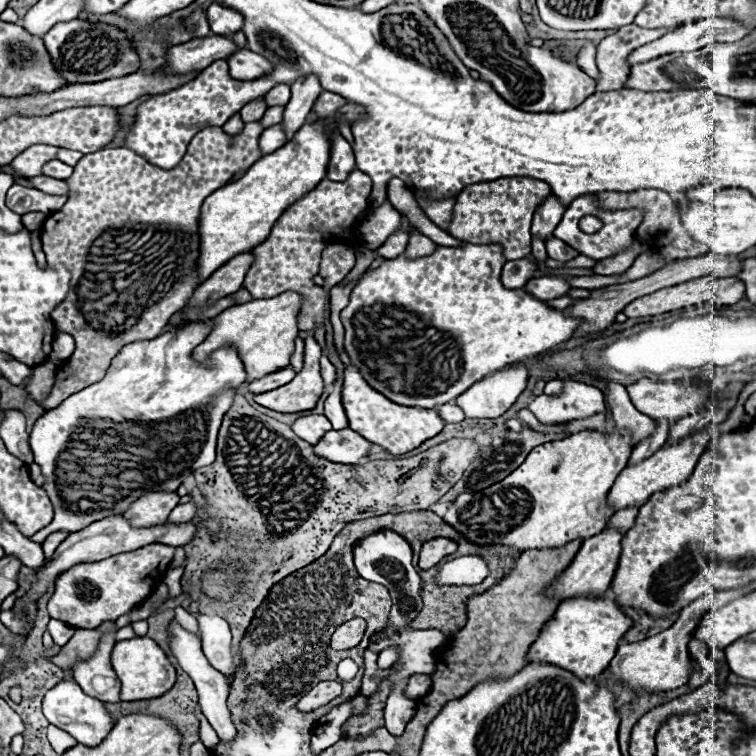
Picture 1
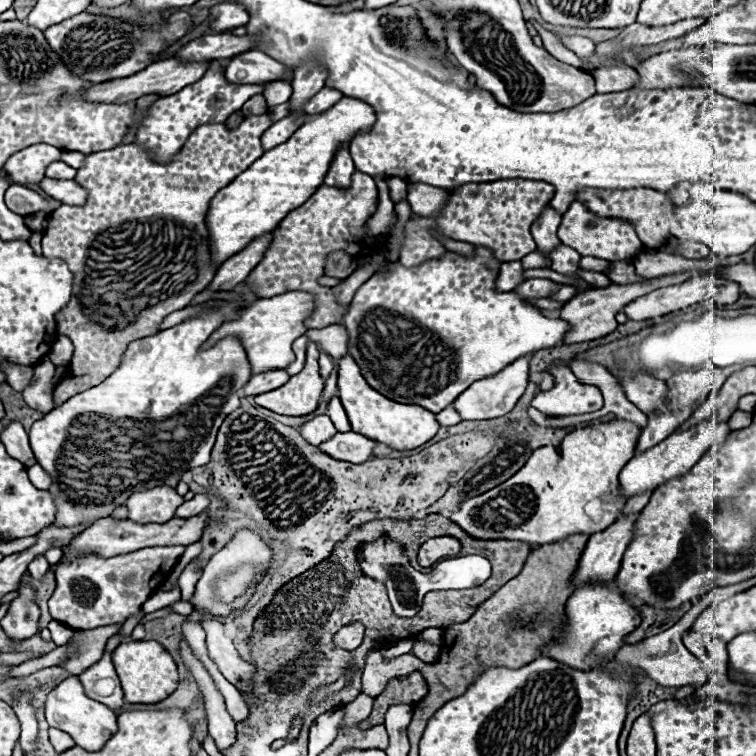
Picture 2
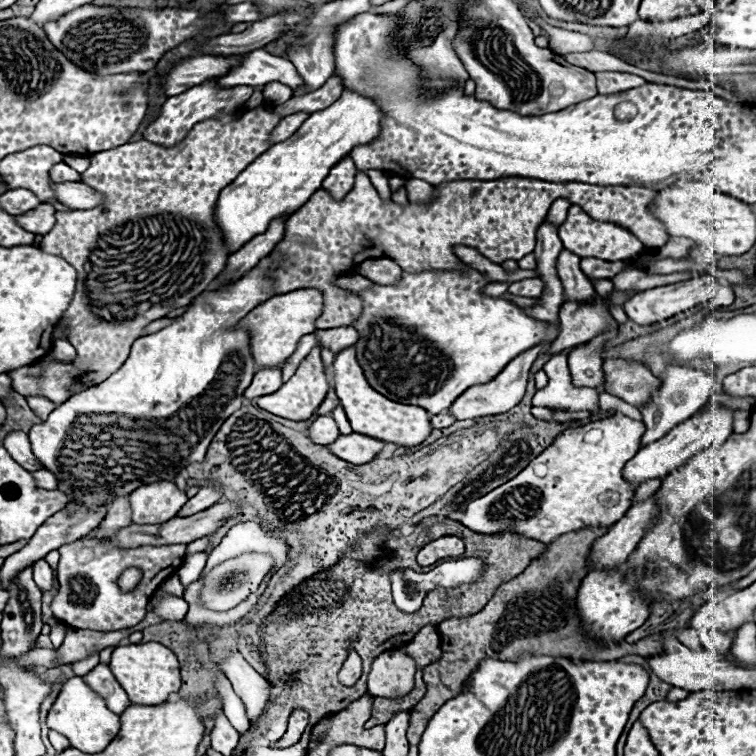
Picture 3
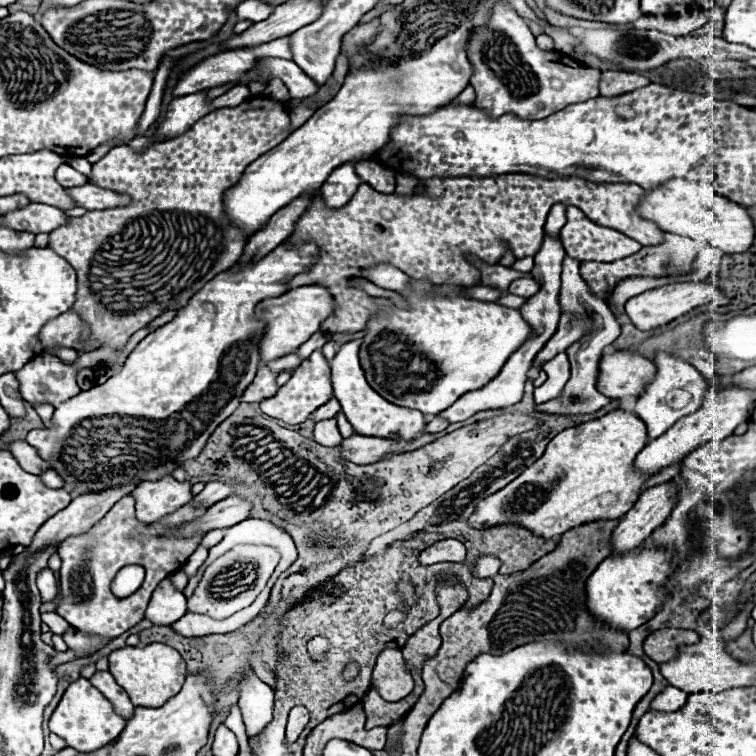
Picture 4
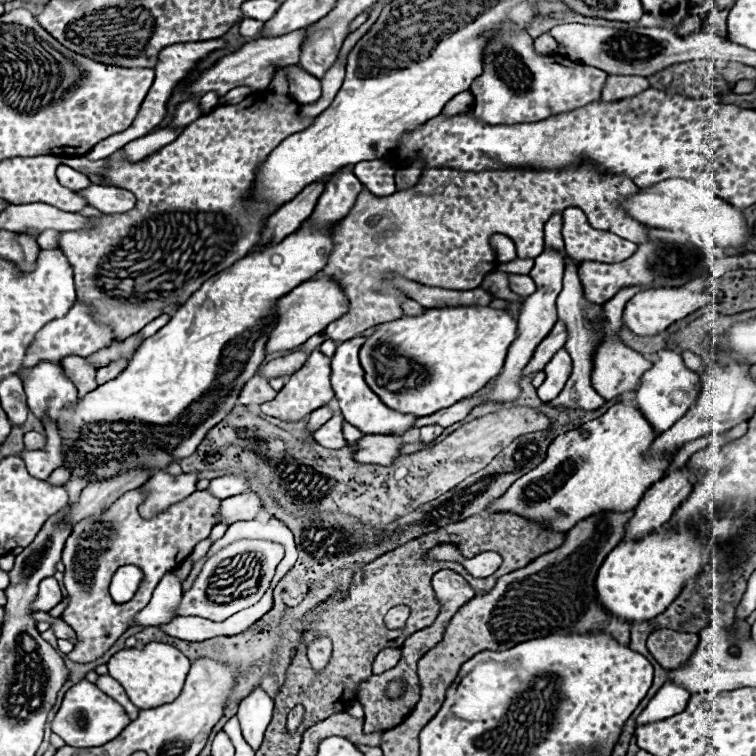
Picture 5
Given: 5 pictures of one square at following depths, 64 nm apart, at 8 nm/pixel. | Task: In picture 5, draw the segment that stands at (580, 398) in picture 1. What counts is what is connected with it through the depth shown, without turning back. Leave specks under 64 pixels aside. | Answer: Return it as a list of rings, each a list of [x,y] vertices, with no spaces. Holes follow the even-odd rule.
[[[562,348],[560,352],[556,352],[556,356],[550,360],[550,364],[544,368],[544,372],[546,372],[546,380],[538,388],[538,396],[542,402],[548,402],[548,400],[554,400],[562,392],[562,386],[566,384],[570,372],[572,372],[572,358],[570,358],[568,350]]]

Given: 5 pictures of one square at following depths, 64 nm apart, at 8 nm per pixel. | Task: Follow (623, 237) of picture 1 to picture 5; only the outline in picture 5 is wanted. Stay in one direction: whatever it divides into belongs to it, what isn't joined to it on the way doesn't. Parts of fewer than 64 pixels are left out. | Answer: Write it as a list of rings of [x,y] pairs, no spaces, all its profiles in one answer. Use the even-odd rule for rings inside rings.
[[[568,208],[562,212],[562,236],[566,254],[576,260],[596,262],[624,262],[636,252],[636,244],[624,240],[612,232],[594,230],[580,208]]]

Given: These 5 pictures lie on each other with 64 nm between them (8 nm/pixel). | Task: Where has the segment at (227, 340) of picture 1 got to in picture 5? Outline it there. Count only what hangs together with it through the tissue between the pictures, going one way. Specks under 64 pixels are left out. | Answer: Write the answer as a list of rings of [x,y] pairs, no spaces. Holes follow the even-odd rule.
[[[330,276],[312,278],[296,286],[292,292],[288,292],[284,298],[278,300],[278,324],[270,334],[270,340],[266,344],[266,352],[278,352],[278,350],[290,350],[300,344],[304,344],[310,336],[322,332],[332,320],[338,320],[344,316],[348,308],[348,300],[342,292],[340,282],[332,280]]]

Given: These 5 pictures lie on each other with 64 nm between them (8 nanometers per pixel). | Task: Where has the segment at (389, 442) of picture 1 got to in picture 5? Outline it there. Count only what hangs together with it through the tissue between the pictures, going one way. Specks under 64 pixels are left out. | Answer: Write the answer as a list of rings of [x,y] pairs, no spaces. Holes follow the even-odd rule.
[[[363,336],[350,338],[350,340],[342,342],[336,348],[336,354],[332,356],[332,388],[336,392],[336,400],[340,404],[342,416],[344,416],[346,422],[350,422],[352,426],[360,428],[364,434],[392,434],[392,436],[402,436],[406,430],[410,430],[414,426],[416,416],[392,412],[368,388],[368,384],[364,382],[364,372],[362,372],[362,366],[360,366],[359,361],[359,350],[365,341],[366,337]]]

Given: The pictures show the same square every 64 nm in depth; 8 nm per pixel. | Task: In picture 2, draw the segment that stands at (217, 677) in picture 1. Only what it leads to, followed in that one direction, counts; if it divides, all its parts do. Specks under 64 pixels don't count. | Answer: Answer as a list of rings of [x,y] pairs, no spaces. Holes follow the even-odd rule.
[[[180,642],[180,654],[182,654],[186,666],[190,668],[190,672],[196,676],[196,682],[204,694],[204,706],[206,706],[206,714],[208,714],[210,736],[214,738],[218,750],[230,748],[236,742],[236,724],[232,722],[232,718],[228,716],[228,712],[224,708],[222,694],[216,690],[210,674],[204,670],[200,660],[194,658],[194,654],[186,642]]]

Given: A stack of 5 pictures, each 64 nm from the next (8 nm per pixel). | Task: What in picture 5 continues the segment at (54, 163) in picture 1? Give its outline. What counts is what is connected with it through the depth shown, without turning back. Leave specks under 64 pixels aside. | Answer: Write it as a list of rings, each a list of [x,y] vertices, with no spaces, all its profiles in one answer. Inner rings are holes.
[[[58,166],[56,176],[58,176],[60,184],[64,184],[66,188],[72,188],[72,190],[80,190],[80,188],[92,186],[92,180],[88,176],[84,176],[82,172],[76,172],[76,170],[68,168],[68,166]]]

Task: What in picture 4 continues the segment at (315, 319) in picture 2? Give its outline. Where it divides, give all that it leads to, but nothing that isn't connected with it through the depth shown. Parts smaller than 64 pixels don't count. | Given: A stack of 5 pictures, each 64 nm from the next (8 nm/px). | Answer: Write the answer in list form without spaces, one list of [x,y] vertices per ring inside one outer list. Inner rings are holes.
[[[500,174],[492,178],[484,176],[440,176],[440,180],[424,180],[424,192],[420,196],[408,194],[378,194],[372,192],[368,184],[360,184],[356,196],[348,206],[340,210],[328,210],[324,202],[312,202],[308,212],[298,220],[296,234],[290,236],[294,244],[300,240],[316,240],[320,246],[320,260],[312,266],[310,272],[298,274],[292,278],[290,288],[306,286],[306,284],[326,284],[326,288],[332,292],[336,302],[336,312],[328,320],[322,322],[322,332],[328,334],[354,334],[362,332],[372,320],[372,316],[378,314],[378,304],[374,302],[374,296],[368,296],[360,286],[352,286],[354,280],[368,280],[368,268],[372,264],[392,264],[400,268],[404,274],[416,280],[432,280],[432,284],[468,284],[474,286],[476,280],[480,280],[480,270],[466,260],[466,256],[476,256],[486,264],[498,264],[502,254],[506,252],[506,244],[510,244],[516,258],[534,256],[540,250],[540,244],[544,242],[544,222],[550,212],[550,208],[556,204],[574,204],[578,206],[594,224],[602,224],[608,228],[614,228],[618,232],[624,232],[628,238],[640,242],[642,246],[660,244],[662,230],[642,216],[636,214],[636,206],[640,204],[642,196],[646,194],[644,188],[636,184],[592,184],[590,180],[580,180],[576,176],[568,178],[542,178],[532,174]]]

